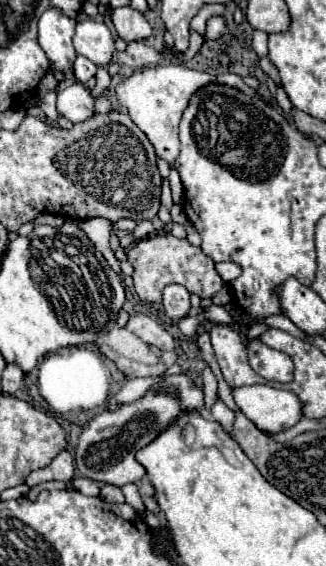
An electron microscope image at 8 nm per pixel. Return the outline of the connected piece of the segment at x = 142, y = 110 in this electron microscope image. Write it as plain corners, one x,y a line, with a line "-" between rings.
157,65
157,67
149,67
149,69
141,69
135,71
131,77
127,77
125,81
121,81
117,85
117,99
121,103
123,109
127,109
127,113
131,115
133,123
147,135
147,139
153,143
157,155
167,161
169,167
175,165
175,159
179,157
179,137
177,137
177,127
181,121
183,111
187,109
189,99
201,89
207,87
211,83
217,85
227,85
233,87
249,97
261,97
255,89
251,89
249,85
243,83
243,79
239,75
233,73
221,73
221,75
209,75
205,71
195,71
189,69
185,65

